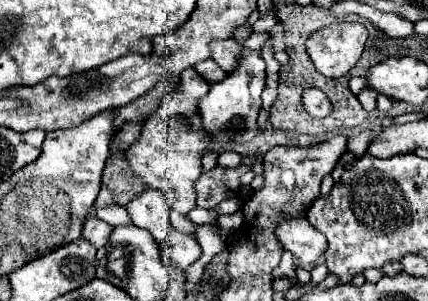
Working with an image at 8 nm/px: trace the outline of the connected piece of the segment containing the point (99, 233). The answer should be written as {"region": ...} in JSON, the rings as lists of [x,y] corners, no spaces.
{"region":[[[89,216],[89,218],[85,220],[85,224],[83,224],[81,236],[83,236],[87,242],[91,242],[95,248],[101,248],[101,246],[105,246],[105,242],[109,240],[111,230],[113,230],[113,228],[111,228],[109,224],[105,224],[103,220],[99,220],[97,216]]]}

